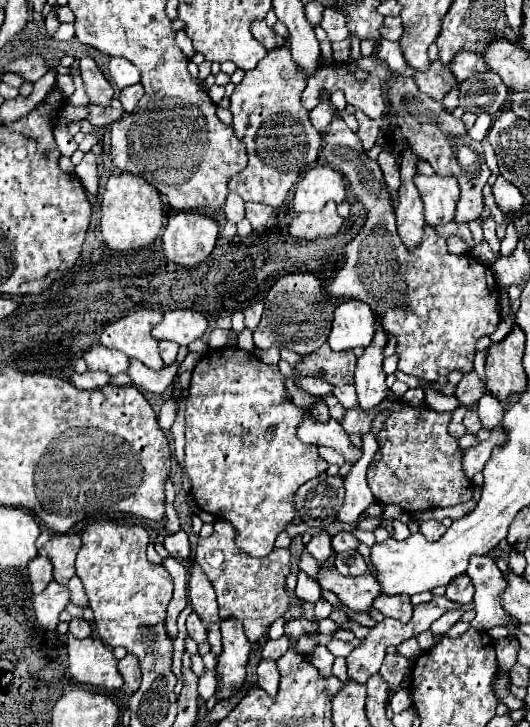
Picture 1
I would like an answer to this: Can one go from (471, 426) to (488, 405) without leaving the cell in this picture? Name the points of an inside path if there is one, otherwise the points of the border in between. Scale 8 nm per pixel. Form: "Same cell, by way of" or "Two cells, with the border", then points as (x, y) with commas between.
Two cells, with the border (476, 411), (478, 412), (479, 417), (481, 418), (482, 428)

